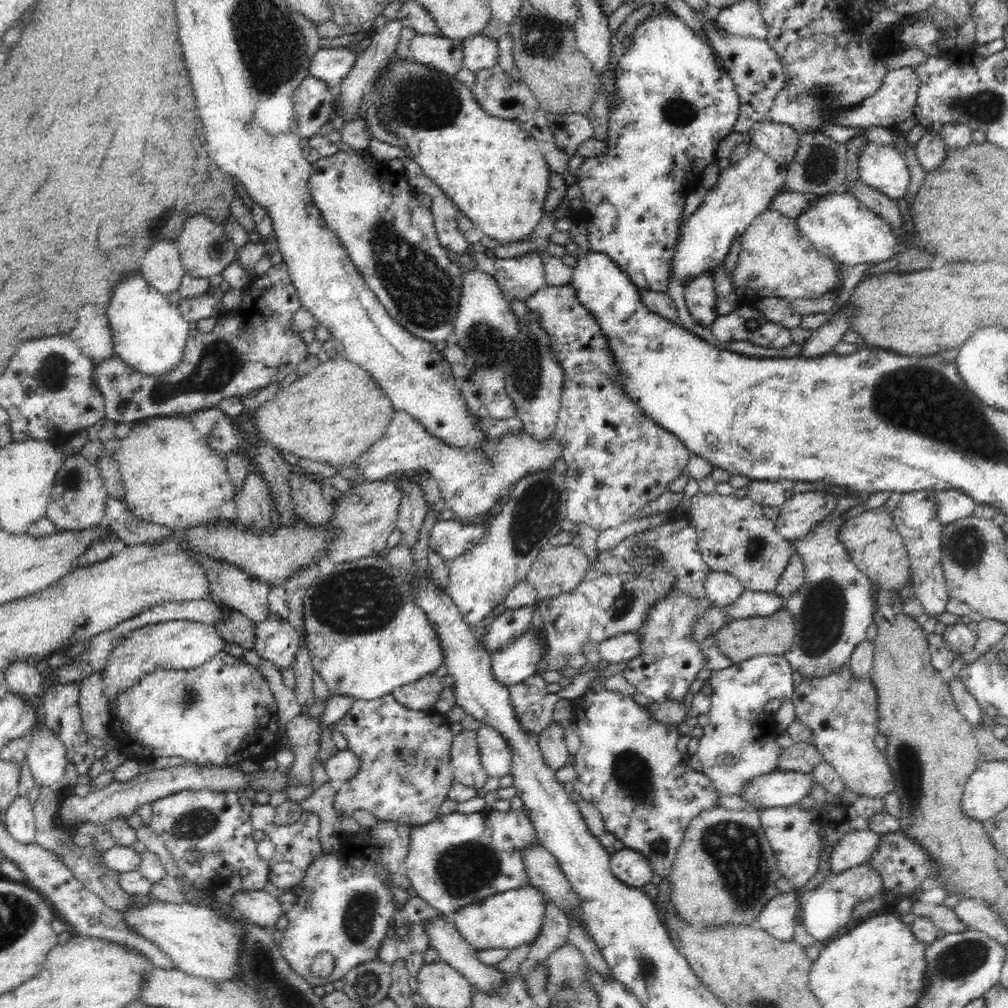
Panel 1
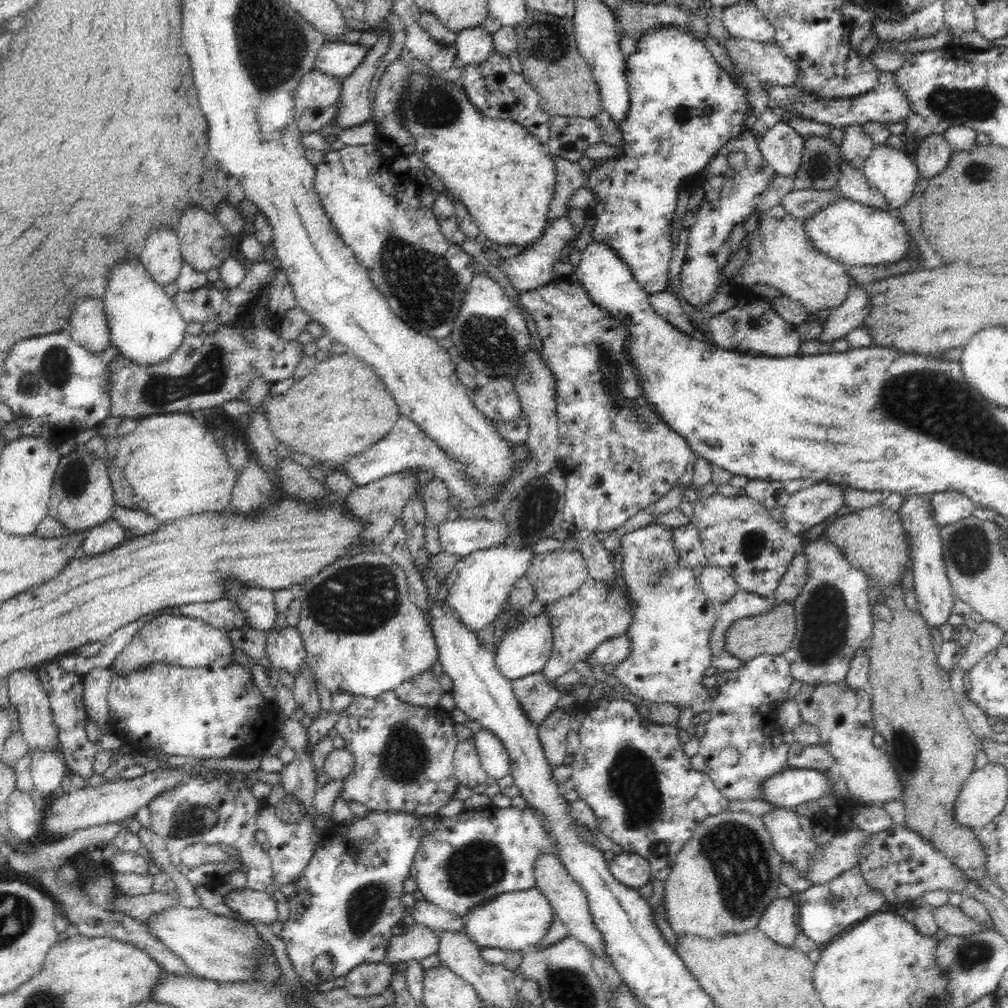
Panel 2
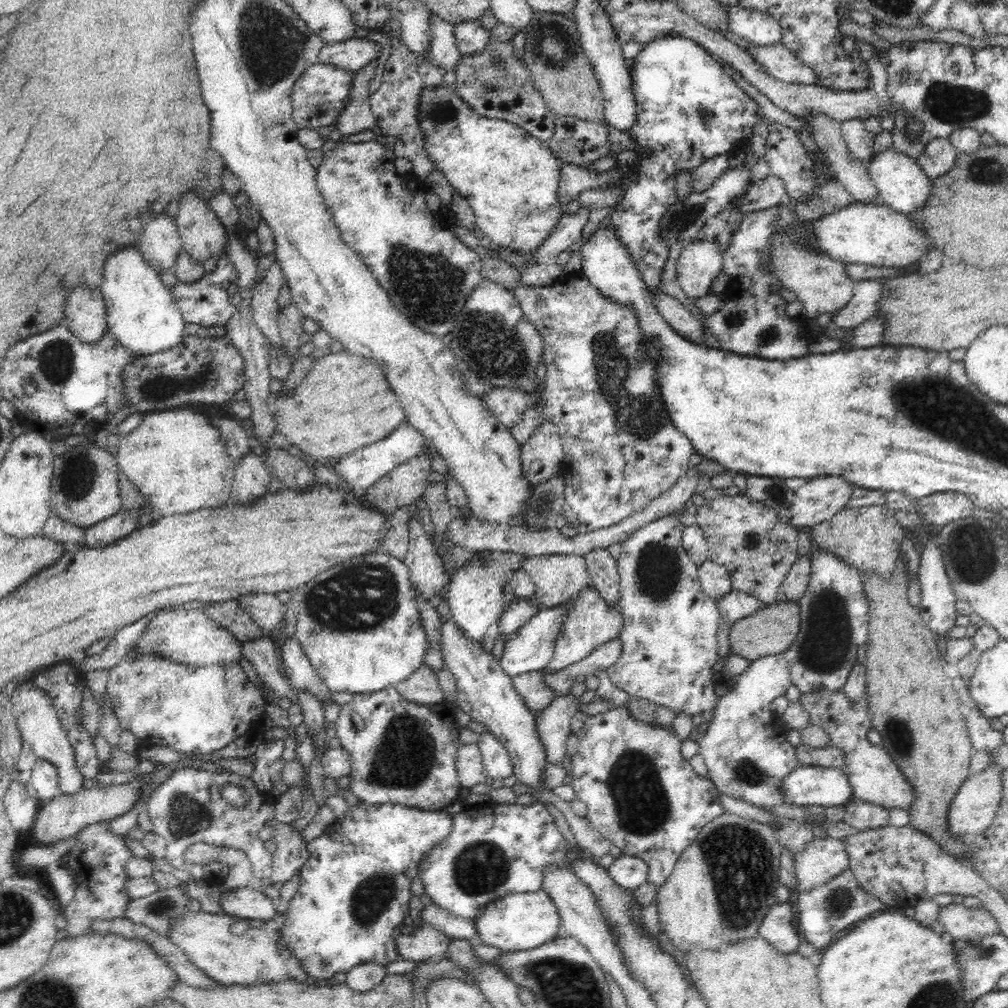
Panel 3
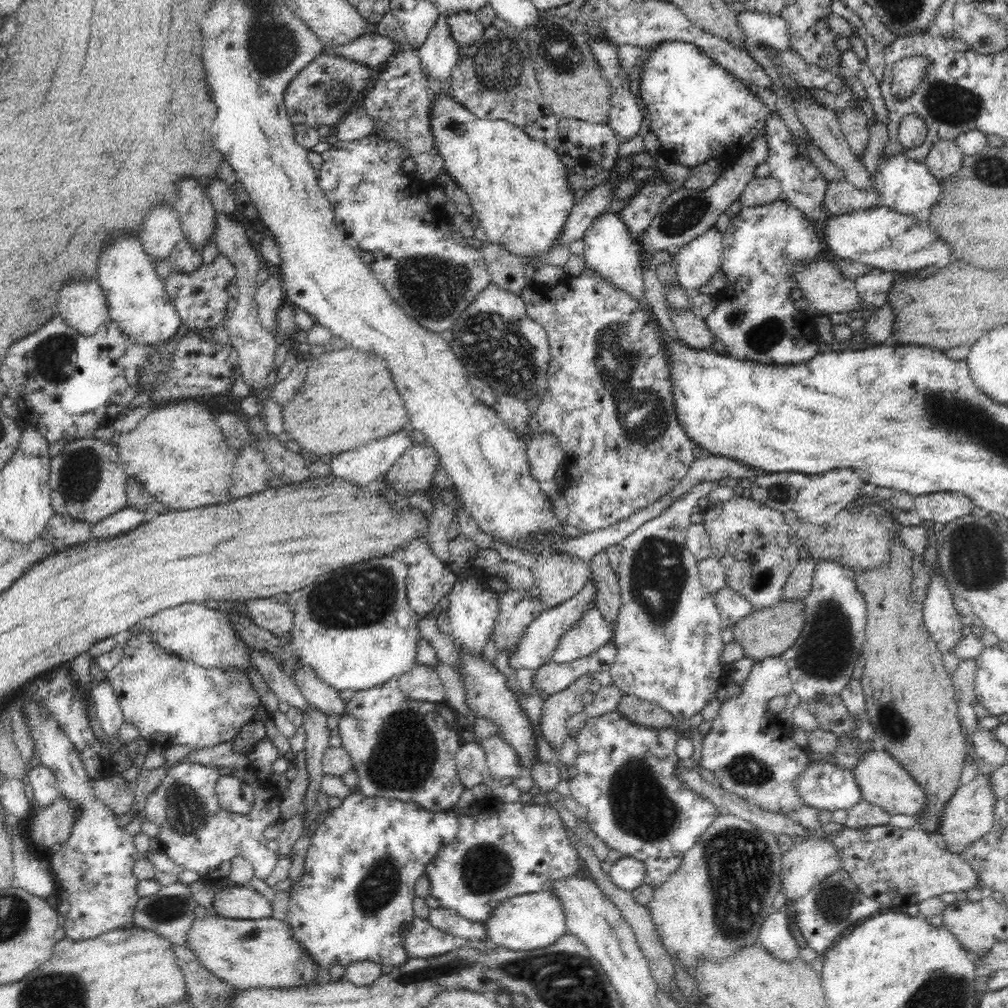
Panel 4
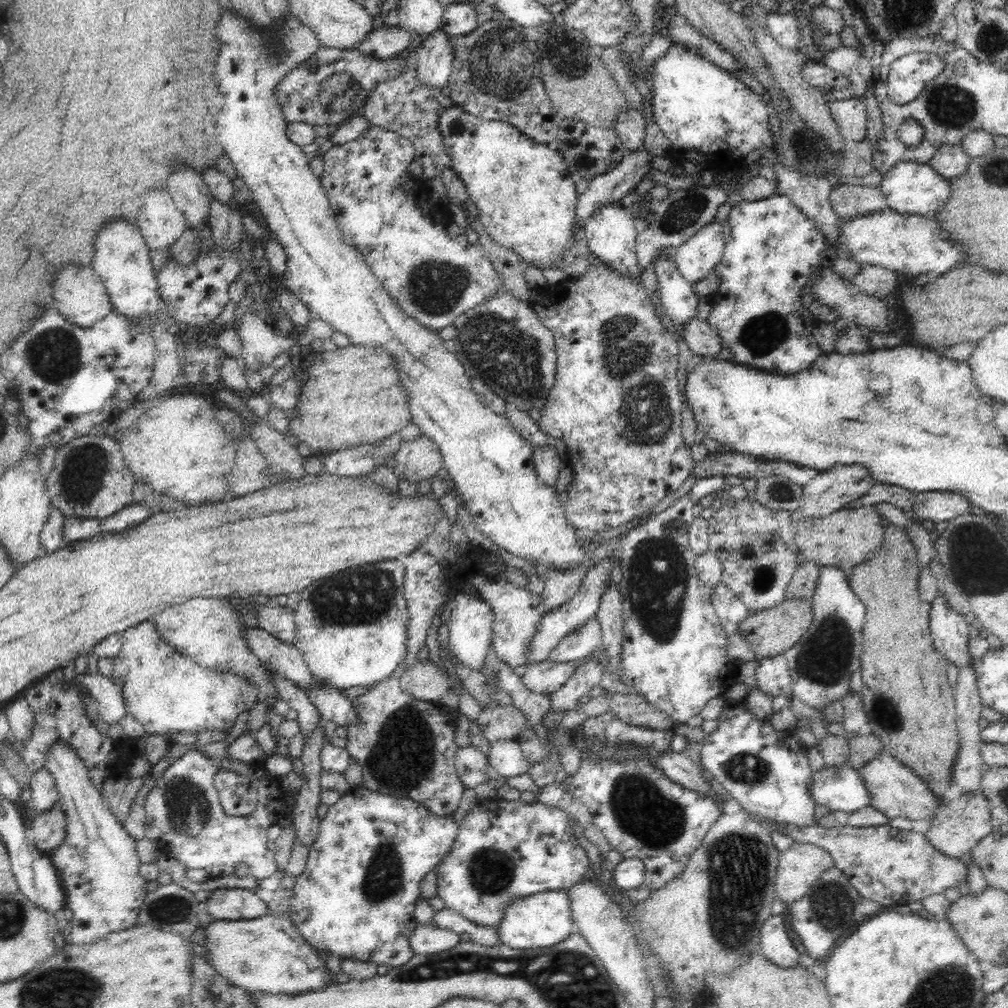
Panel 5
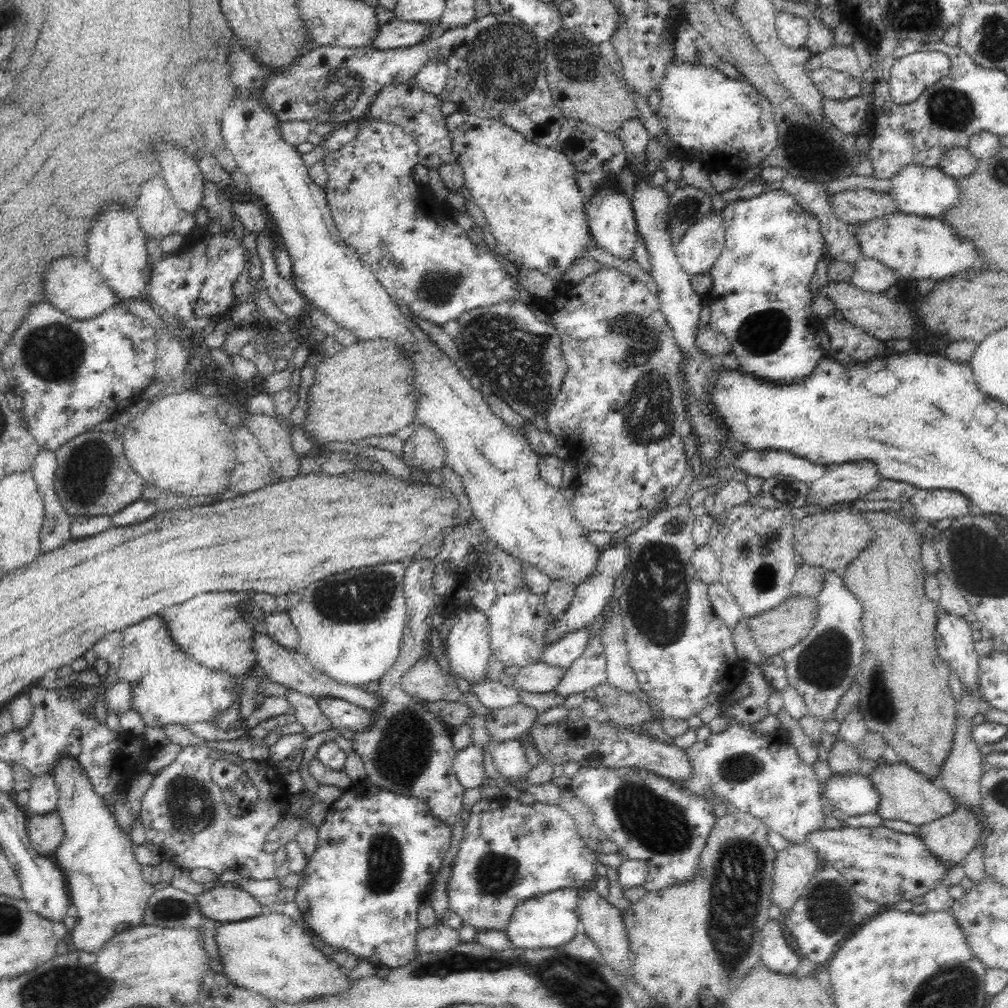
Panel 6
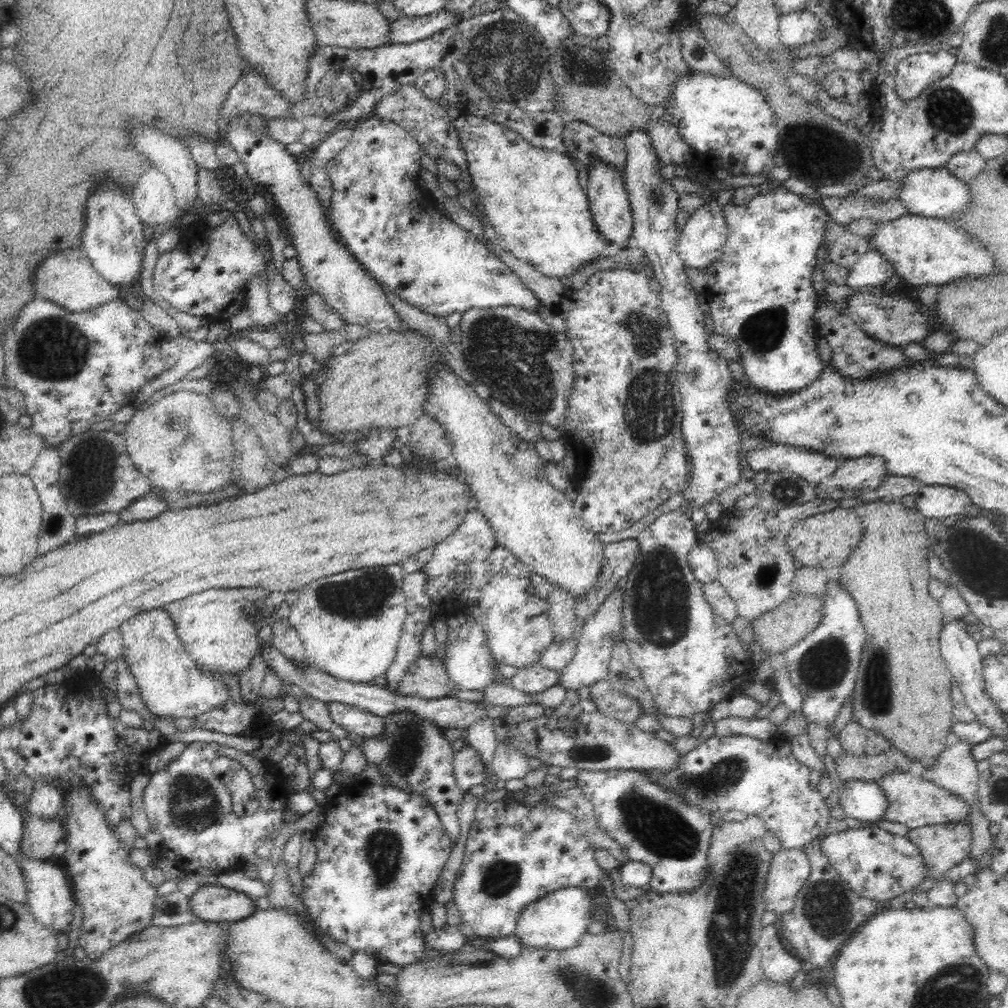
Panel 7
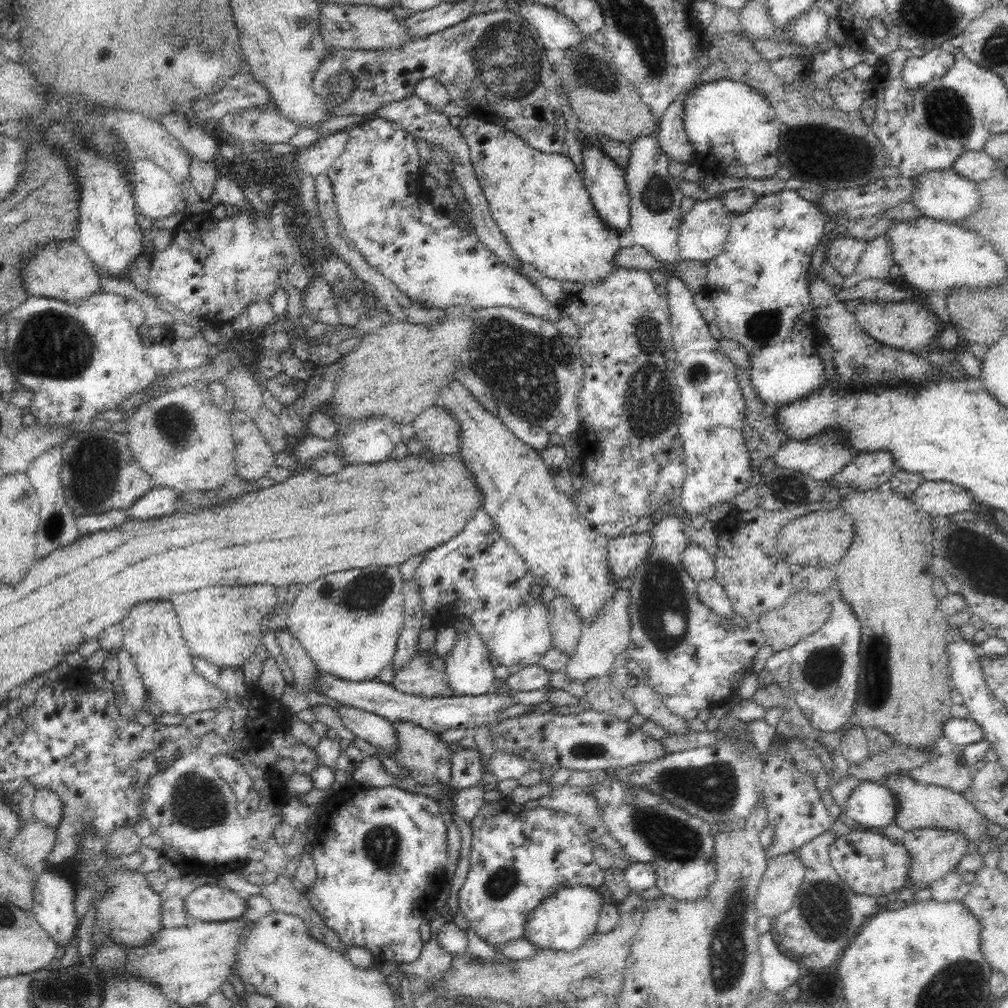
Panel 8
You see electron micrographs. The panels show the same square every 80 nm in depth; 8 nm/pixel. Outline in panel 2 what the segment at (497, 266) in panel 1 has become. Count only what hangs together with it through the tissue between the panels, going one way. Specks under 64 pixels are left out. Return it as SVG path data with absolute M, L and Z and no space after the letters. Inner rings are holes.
M568 214L562 218L557 218L545 231L542 240L532 247L522 250L516 257L510 257L498 266L500 270L509 278L517 294L528 292L529 290L552 283L554 276L554 264L560 261L562 249L574 239L574 224L568 221Z

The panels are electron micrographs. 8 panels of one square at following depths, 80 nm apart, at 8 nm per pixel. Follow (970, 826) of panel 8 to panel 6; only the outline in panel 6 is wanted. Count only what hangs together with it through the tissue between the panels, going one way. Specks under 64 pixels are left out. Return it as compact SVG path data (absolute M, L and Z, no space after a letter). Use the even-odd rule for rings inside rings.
M887 761L878 764L870 780L876 791L880 793L877 813L883 820L904 820L914 826L928 824L932 820L952 814L959 804L957 799L946 793L939 783L930 781L928 777L904 762L889 763Z

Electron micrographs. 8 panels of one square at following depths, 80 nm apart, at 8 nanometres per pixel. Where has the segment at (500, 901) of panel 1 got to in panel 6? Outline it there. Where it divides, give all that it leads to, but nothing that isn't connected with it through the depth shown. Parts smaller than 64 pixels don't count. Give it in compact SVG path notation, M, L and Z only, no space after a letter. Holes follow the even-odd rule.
M561 888L524 900L514 908L510 916L510 924L506 930L510 943L522 949L556 948L568 944L581 932L578 902L580 891L577 888Z

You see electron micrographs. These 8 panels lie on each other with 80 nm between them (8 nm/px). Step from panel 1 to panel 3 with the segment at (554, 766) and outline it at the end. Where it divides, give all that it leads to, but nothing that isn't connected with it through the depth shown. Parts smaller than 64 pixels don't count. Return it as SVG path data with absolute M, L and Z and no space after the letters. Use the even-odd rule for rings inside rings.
M572 693L565 696L556 695L540 712L540 716L536 716L538 735L545 746L548 763L566 762L566 741L571 735L569 723L581 710L581 705Z

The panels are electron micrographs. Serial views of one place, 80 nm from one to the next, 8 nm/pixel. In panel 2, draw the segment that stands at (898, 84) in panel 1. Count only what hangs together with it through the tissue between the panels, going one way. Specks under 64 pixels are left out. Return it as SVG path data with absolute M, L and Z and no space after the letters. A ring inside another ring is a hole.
M880 71L876 86L858 98L830 98L830 100L817 98L812 91L800 85L770 85L767 93L773 105L778 105L792 113L798 113L804 119L816 120L817 123L833 127L844 128L854 126L854 124L862 126L868 122L879 122L887 126L889 123L902 123L910 114L908 97L904 97L903 90L896 88L893 74L887 71Z

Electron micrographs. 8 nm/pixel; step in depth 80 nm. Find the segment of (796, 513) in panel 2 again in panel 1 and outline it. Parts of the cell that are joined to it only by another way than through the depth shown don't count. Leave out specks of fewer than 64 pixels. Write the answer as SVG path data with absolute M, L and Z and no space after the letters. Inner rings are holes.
M826 490L793 494L779 506L779 517L774 522L776 531L790 543L799 540L834 508L834 504L836 497Z

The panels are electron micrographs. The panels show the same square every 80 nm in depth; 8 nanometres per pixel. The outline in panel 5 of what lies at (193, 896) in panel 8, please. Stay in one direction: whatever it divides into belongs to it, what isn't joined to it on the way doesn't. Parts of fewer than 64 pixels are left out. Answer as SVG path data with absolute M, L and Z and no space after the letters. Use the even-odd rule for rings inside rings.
M216 889L203 906L207 906L212 920L252 920L269 912L266 903L252 889Z

